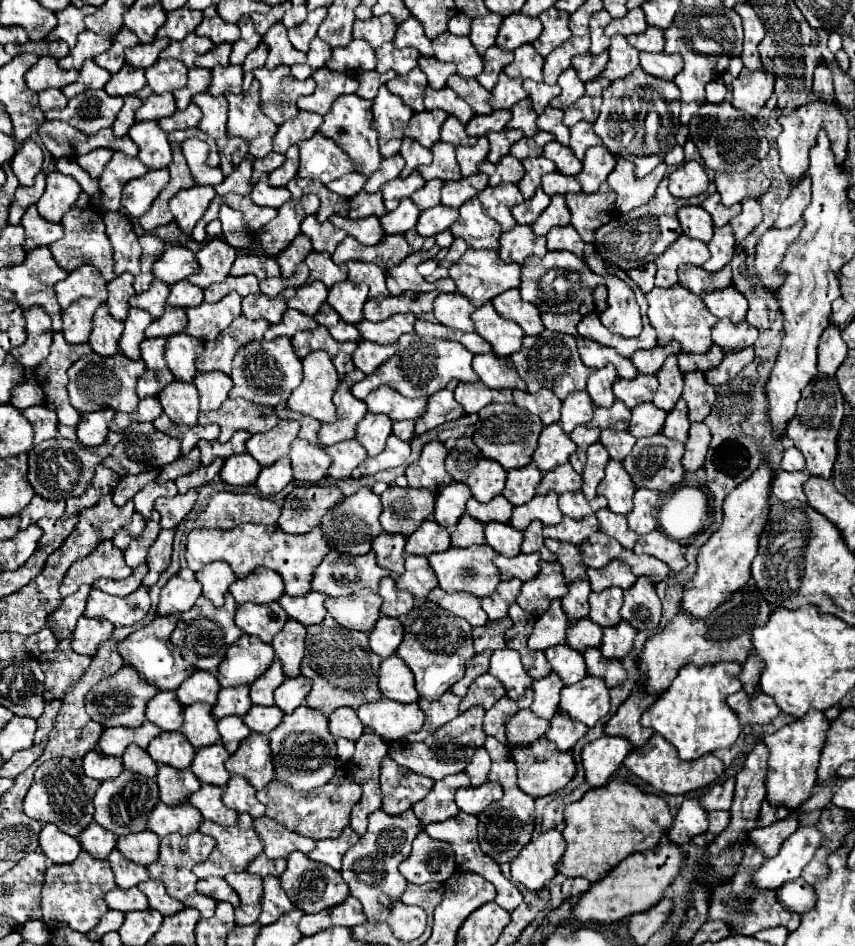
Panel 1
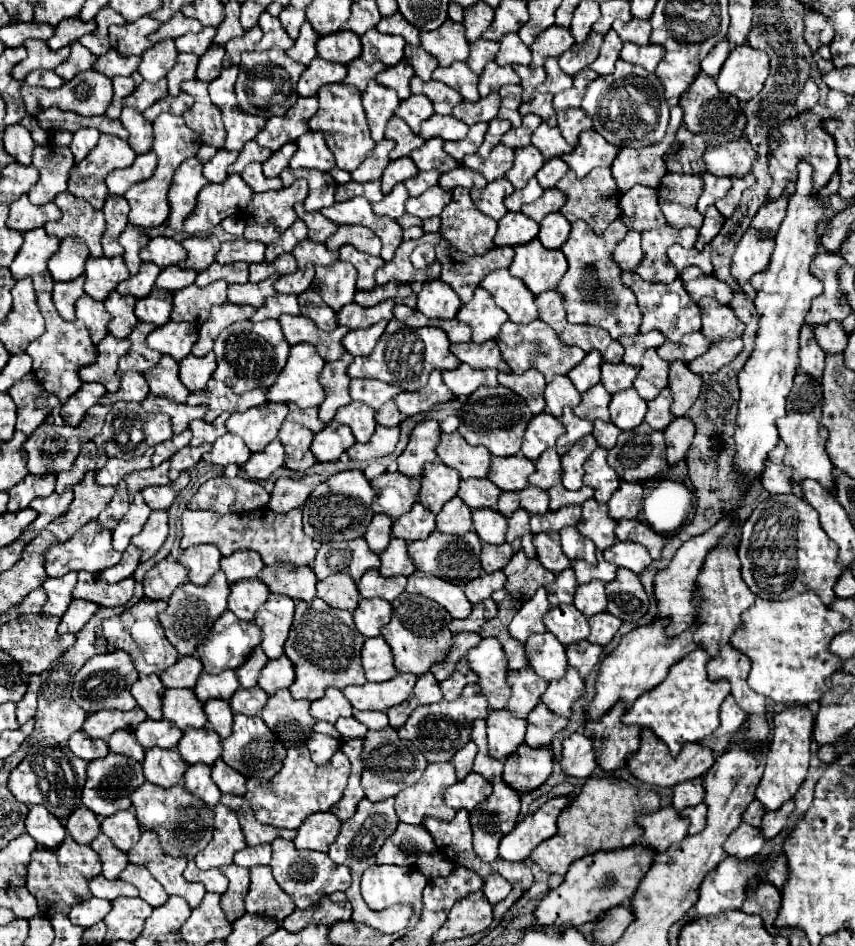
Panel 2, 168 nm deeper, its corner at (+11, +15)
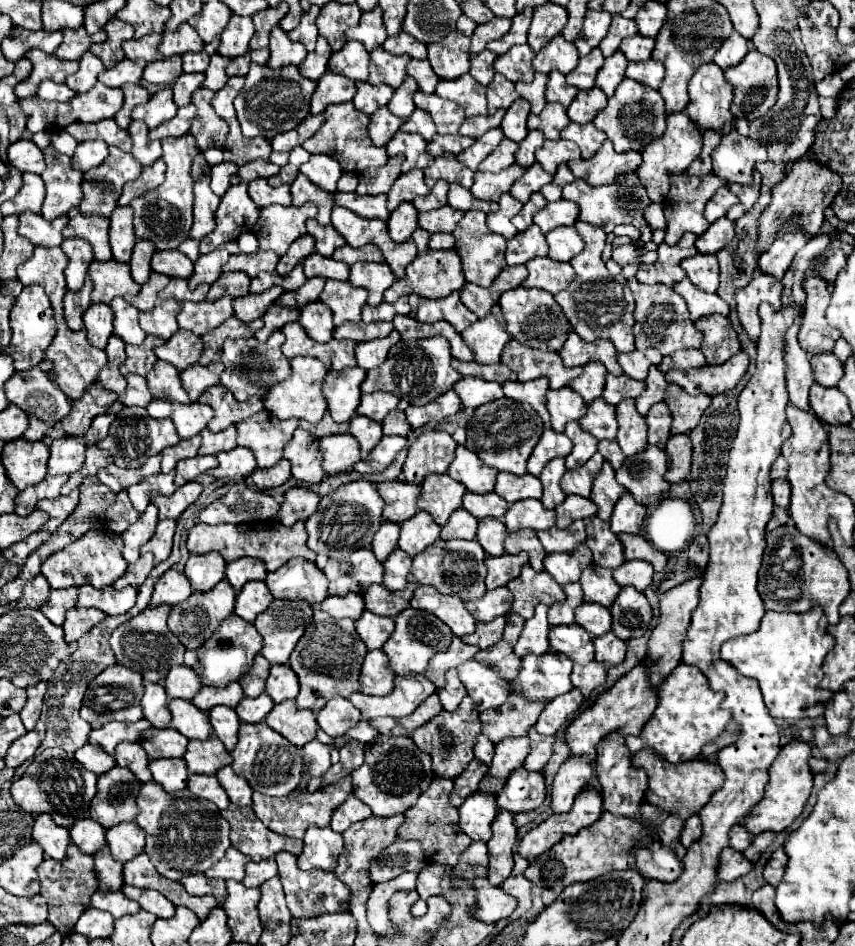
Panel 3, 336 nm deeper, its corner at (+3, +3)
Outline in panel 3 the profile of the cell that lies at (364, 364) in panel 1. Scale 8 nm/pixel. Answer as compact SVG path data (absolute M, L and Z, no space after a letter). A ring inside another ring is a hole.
M393 330L387 338L383 340L371 340L371 342L359 342L355 356L357 356L357 366L363 370L371 370L377 368L379 364L383 364L383 360L387 358L387 352L393 344L397 344L401 338L399 334Z

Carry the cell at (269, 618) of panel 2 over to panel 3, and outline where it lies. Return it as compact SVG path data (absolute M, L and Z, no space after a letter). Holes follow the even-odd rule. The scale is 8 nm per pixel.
M273 600L273 604L265 612L261 612L253 622L257 632L263 636L261 654L271 664L287 664L289 654L293 652L297 640L303 636L311 618L313 618L313 608L305 600Z

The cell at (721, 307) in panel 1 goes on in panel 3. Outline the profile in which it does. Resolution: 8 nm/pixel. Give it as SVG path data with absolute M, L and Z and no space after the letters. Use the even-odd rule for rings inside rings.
M683 278L681 282L677 282L673 290L685 298L691 320L697 320L697 318L703 318L709 314L721 314L721 316L729 314L729 304L723 298L695 288L695 284L689 278Z

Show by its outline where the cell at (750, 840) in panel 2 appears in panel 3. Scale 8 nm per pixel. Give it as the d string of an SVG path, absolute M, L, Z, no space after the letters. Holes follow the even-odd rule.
M723 848L719 854L719 866L717 866L717 878L719 880L735 880L745 876L747 872L753 870L753 864L733 848Z

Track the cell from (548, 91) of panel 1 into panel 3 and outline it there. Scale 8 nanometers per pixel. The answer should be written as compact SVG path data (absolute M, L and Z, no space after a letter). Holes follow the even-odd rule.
M537 72L533 82L517 82L515 88L521 94L521 98L525 98L531 104L531 112L539 114L545 106L545 84L547 84L547 76Z

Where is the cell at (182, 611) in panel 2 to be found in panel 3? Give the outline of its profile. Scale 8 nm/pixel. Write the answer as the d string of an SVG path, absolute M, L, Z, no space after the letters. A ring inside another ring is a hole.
M221 580L209 592L193 592L187 600L173 606L169 616L169 630L175 636L179 636L185 648L197 650L199 644L203 644L203 640L207 640L207 636L215 632L215 628L219 626L219 620L225 620L233 612L233 604L235 604L235 590L227 580Z

